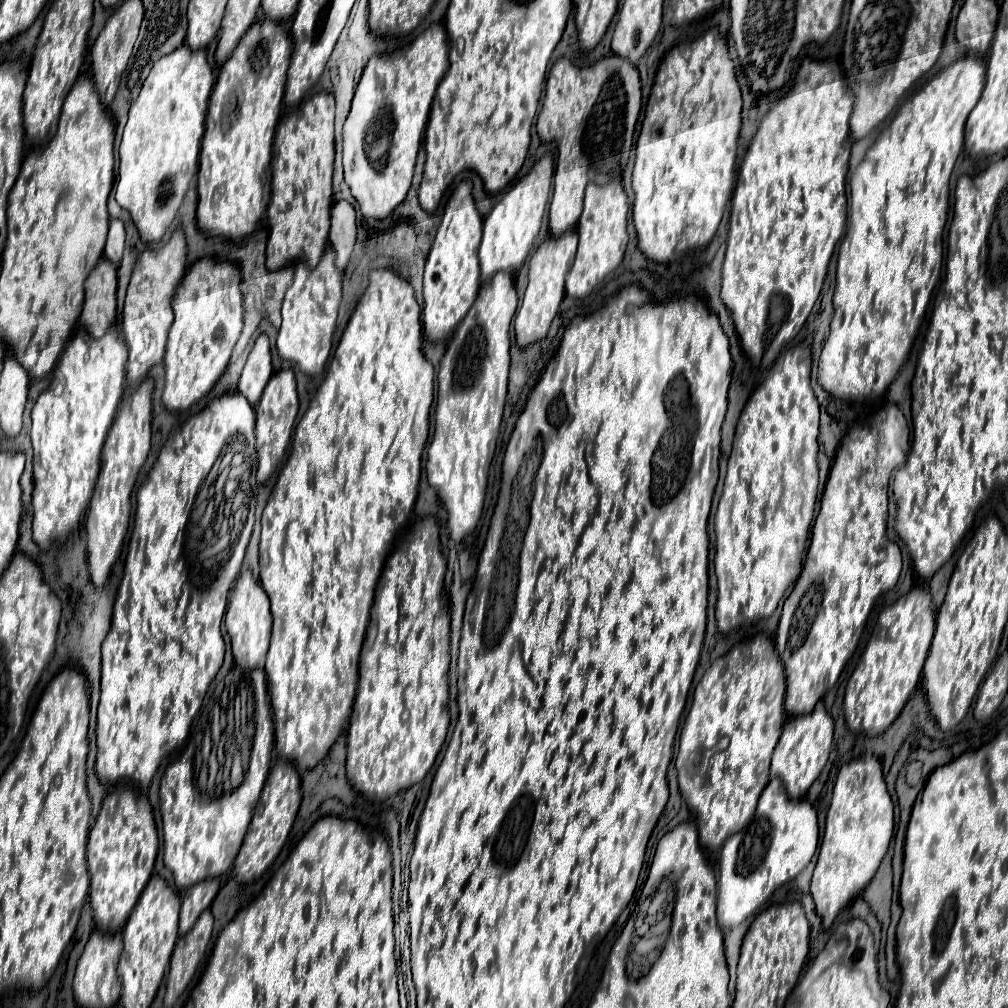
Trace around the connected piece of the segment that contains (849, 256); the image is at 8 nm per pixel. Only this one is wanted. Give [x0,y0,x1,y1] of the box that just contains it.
[818,56,986,400]

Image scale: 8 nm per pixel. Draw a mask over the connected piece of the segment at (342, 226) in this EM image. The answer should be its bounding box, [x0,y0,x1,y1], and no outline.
[330,200,356,270]

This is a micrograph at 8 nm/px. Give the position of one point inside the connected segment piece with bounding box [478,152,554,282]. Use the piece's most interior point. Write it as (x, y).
(510, 229)

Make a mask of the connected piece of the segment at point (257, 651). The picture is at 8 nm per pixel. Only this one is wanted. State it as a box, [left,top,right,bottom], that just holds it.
[224,570,272,668]

